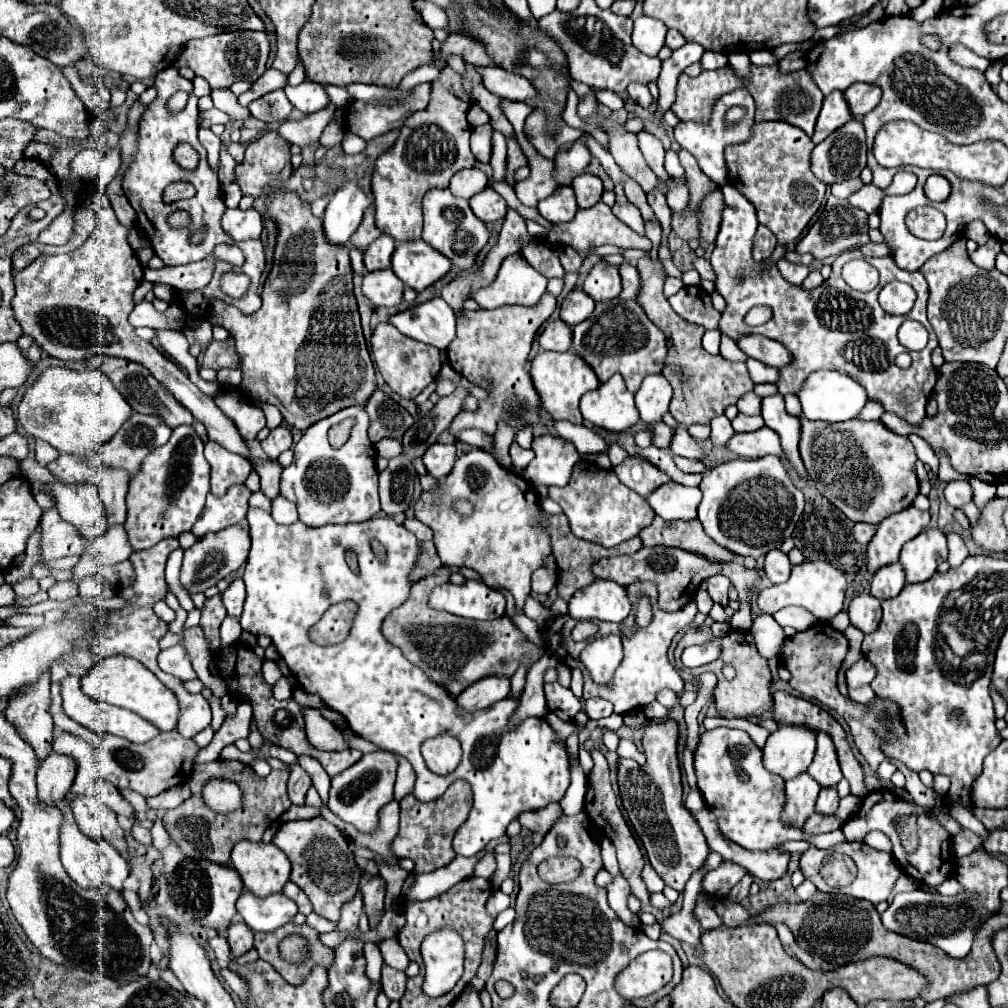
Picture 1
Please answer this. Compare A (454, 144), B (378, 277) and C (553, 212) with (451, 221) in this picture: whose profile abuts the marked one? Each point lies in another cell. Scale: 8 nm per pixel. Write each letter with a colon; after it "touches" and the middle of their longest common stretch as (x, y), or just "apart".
A: touches (422, 206)
B: apart
C: apart

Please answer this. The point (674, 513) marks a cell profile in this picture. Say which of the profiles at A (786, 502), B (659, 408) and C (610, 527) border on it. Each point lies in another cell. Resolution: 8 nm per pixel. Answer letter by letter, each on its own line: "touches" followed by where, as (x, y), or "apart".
A: touches (699, 502)
B: apart
C: touches (649, 506)

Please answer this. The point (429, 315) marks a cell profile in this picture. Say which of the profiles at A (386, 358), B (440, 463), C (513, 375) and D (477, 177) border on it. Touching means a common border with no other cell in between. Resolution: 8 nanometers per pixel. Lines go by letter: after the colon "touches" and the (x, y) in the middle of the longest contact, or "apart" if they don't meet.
A: touches (411, 337)
B: apart
C: touches (454, 331)
D: apart

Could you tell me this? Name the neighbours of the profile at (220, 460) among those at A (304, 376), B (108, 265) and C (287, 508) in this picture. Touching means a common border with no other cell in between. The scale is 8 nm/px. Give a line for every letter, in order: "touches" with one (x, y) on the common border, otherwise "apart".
A: apart
B: touches (227, 449)
C: apart

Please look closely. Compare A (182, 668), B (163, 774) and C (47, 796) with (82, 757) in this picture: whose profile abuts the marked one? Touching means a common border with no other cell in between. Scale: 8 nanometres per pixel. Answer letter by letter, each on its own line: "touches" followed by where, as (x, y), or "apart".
A: apart
B: touches (96, 761)
C: touches (75, 770)

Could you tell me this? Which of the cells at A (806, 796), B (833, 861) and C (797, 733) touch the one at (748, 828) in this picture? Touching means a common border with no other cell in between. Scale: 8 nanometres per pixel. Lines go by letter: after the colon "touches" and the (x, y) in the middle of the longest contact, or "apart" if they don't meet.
A: touches (785, 806)
B: touches (828, 847)
C: touches (768, 769)

